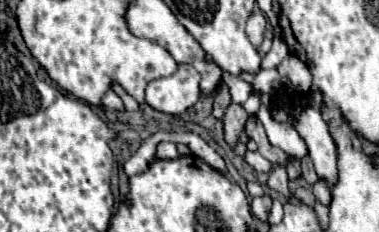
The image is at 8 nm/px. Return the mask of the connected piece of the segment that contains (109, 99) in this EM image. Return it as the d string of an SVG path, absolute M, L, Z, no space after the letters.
M106 90L106 94L102 96L102 106L108 108L108 110L120 112L120 110L122 110L122 100L120 100L112 90Z

